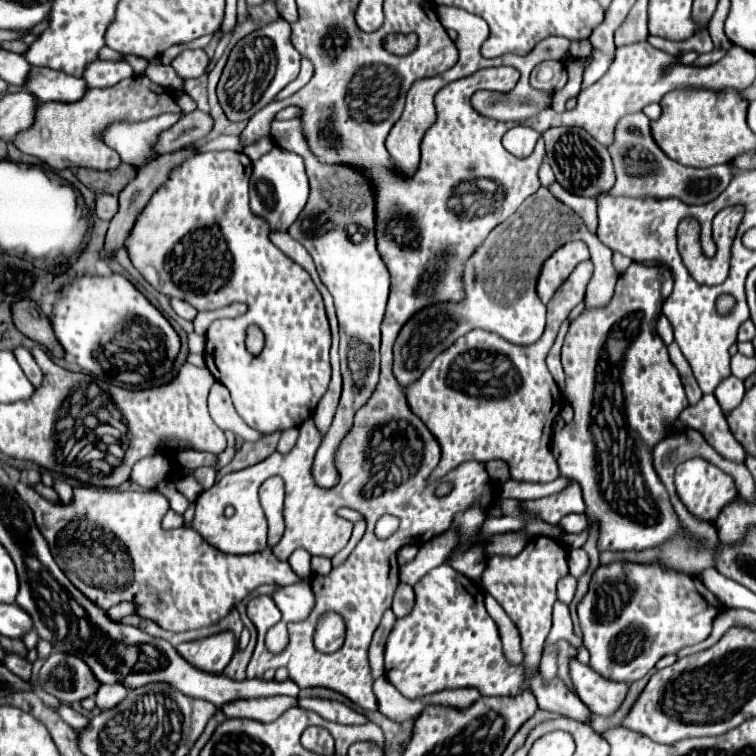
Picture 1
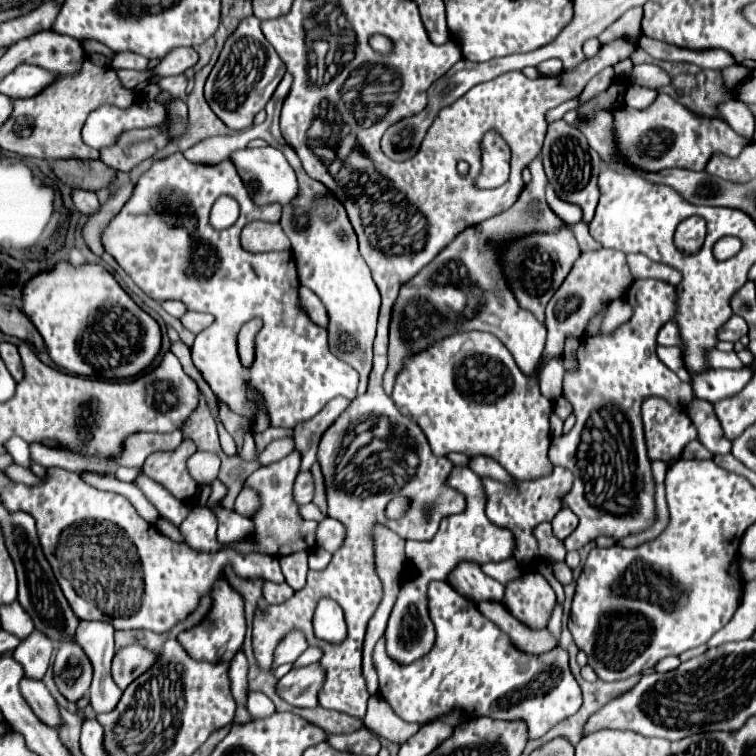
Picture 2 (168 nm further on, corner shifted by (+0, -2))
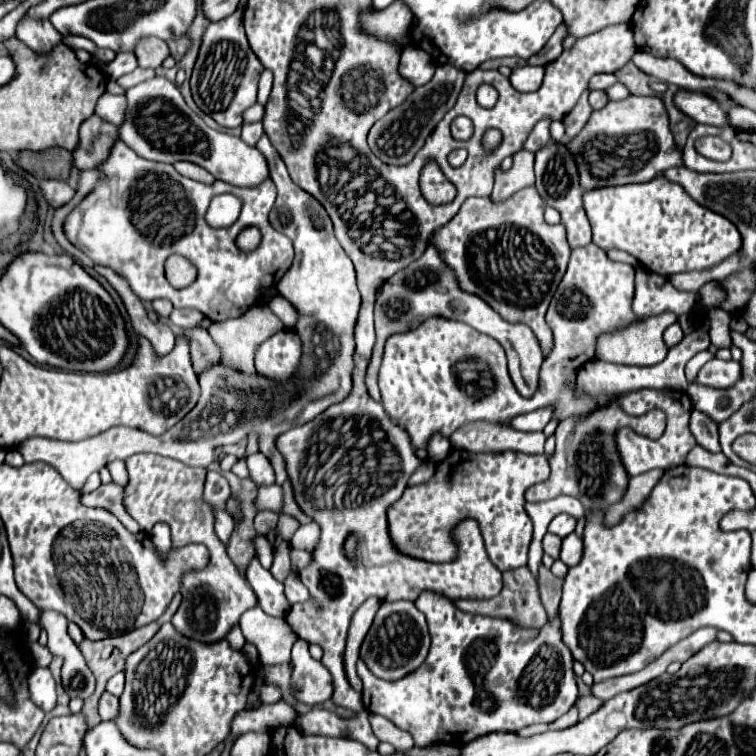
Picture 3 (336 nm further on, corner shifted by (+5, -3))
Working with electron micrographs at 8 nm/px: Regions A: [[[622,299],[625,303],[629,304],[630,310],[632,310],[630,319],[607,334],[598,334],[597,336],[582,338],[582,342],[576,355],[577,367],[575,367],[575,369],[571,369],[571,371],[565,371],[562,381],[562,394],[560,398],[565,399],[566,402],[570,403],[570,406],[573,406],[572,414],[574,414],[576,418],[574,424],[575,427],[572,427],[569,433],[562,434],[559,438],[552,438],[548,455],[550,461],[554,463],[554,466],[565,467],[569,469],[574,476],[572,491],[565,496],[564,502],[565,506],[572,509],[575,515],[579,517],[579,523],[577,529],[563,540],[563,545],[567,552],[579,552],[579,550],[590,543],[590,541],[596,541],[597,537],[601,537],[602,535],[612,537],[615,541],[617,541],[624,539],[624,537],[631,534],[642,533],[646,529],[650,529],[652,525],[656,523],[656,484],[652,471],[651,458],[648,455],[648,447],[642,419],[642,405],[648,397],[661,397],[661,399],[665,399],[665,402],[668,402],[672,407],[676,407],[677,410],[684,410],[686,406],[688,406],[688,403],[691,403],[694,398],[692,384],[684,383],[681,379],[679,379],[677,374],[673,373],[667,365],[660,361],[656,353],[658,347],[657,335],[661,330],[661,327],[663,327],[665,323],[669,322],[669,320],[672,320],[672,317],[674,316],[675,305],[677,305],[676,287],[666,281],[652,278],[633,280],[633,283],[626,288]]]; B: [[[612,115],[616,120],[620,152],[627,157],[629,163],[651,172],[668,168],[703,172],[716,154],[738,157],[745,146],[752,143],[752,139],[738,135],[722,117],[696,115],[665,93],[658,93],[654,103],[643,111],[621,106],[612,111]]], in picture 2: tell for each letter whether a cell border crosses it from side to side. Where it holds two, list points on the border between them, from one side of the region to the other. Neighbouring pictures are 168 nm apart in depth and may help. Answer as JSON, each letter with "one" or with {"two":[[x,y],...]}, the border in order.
{"A":"one","B":"one"}

